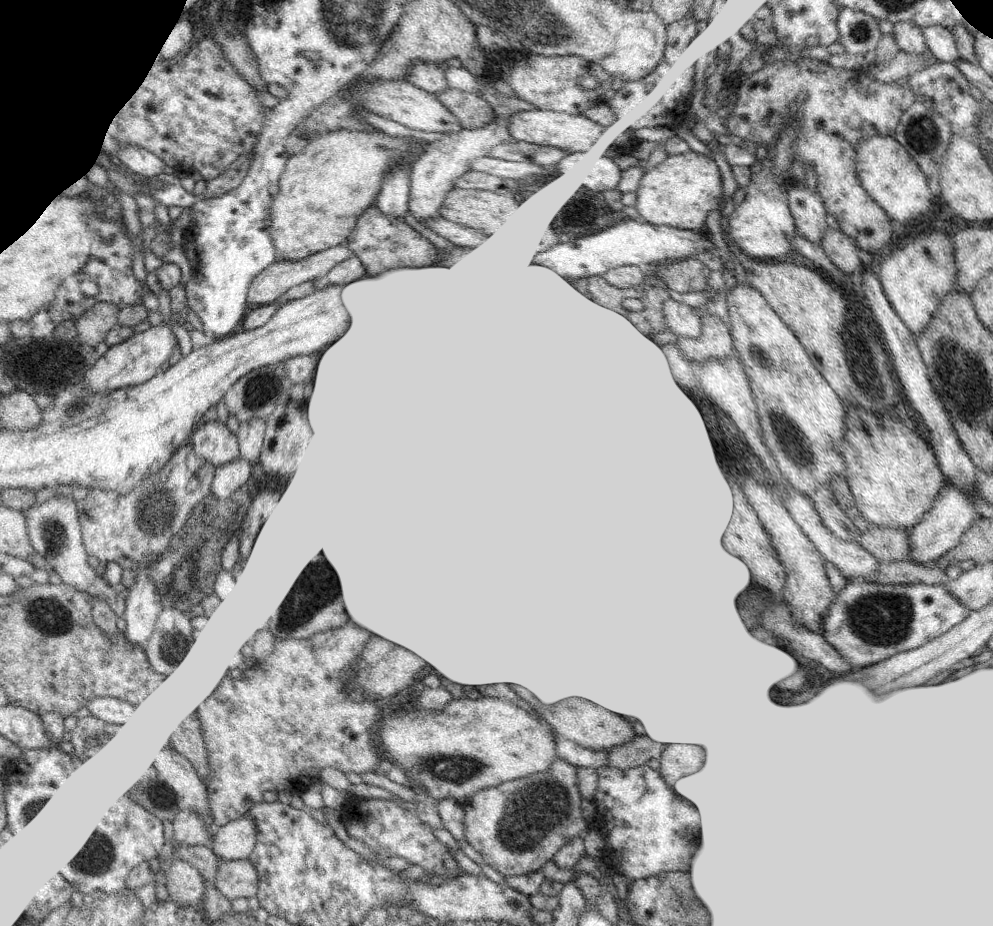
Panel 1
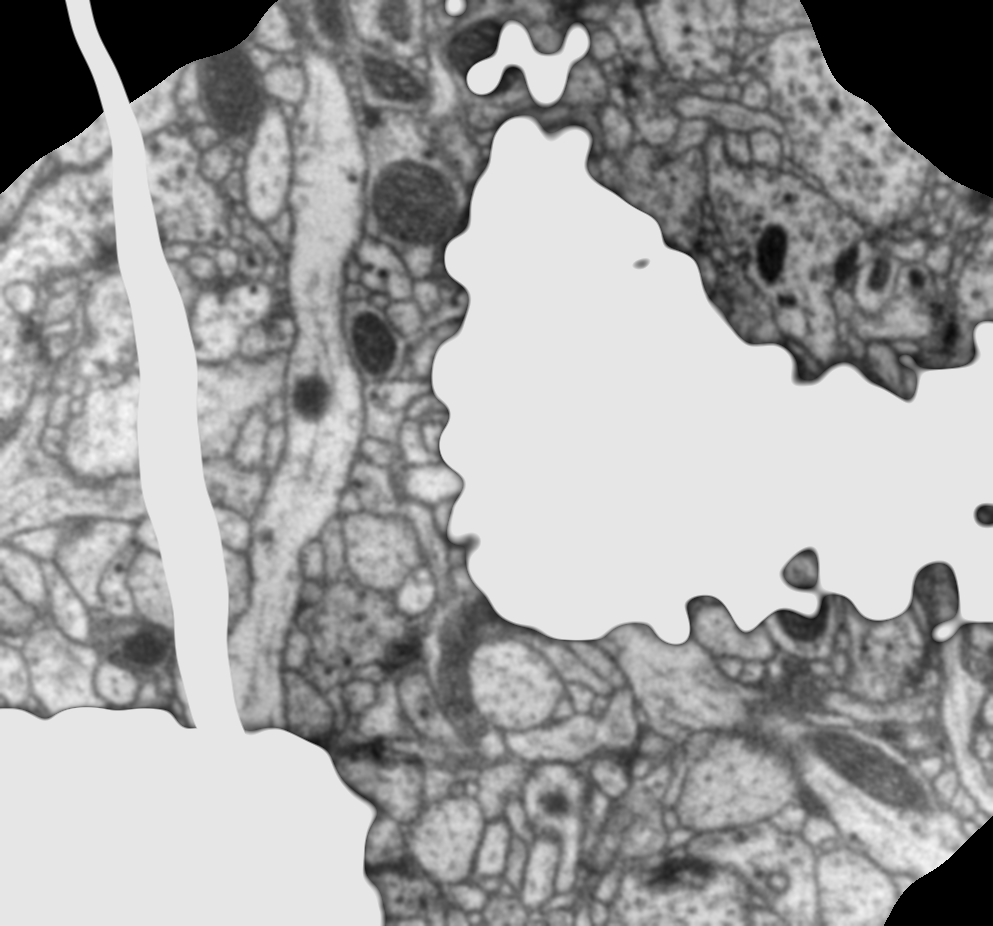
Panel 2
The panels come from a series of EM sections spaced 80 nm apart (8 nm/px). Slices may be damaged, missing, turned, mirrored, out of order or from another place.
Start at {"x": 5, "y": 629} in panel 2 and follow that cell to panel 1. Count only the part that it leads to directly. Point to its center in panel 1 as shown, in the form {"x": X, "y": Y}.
{"x": 470, "y": 108}

